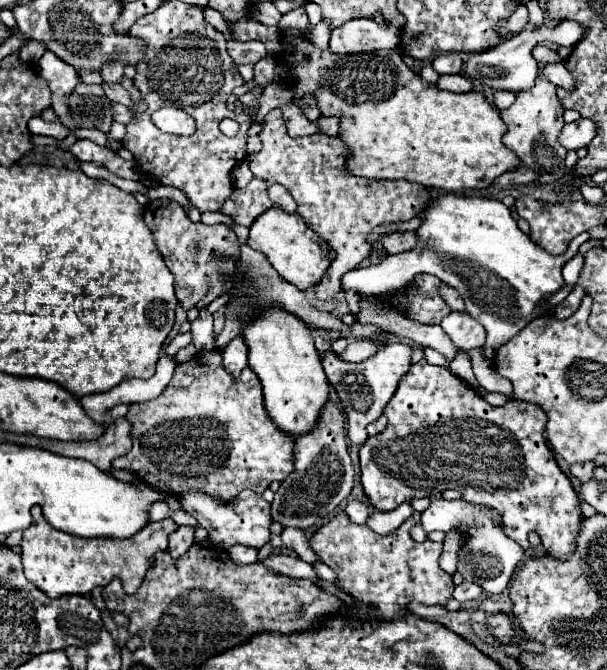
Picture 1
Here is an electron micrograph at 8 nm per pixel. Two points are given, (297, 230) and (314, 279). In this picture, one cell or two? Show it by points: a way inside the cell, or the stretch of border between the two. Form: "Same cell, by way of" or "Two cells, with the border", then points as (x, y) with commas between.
Same cell, by way of (316, 277)

